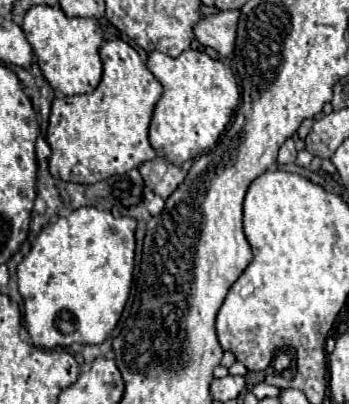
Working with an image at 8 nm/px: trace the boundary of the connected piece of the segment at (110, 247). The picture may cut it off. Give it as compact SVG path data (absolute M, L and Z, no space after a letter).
M80 207L68 217L58 217L54 223L42 227L32 251L18 265L18 291L24 299L24 321L36 347L54 349L70 347L72 343L98 345L118 323L130 295L137 222L128 216L112 215L112 223L102 223L102 215L110 213L96 213L94 207Z

